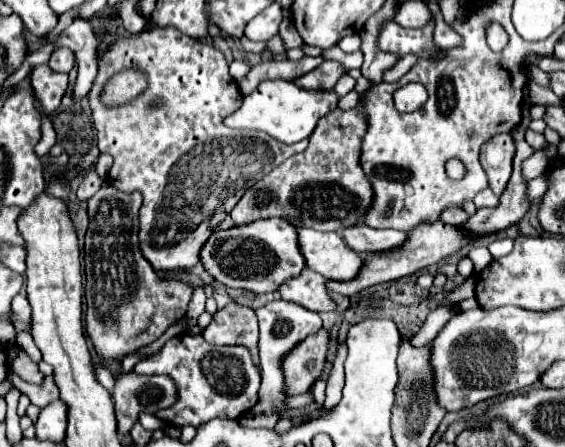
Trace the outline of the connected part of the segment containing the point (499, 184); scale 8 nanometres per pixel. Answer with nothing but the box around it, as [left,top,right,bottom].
[481,134,515,196]

